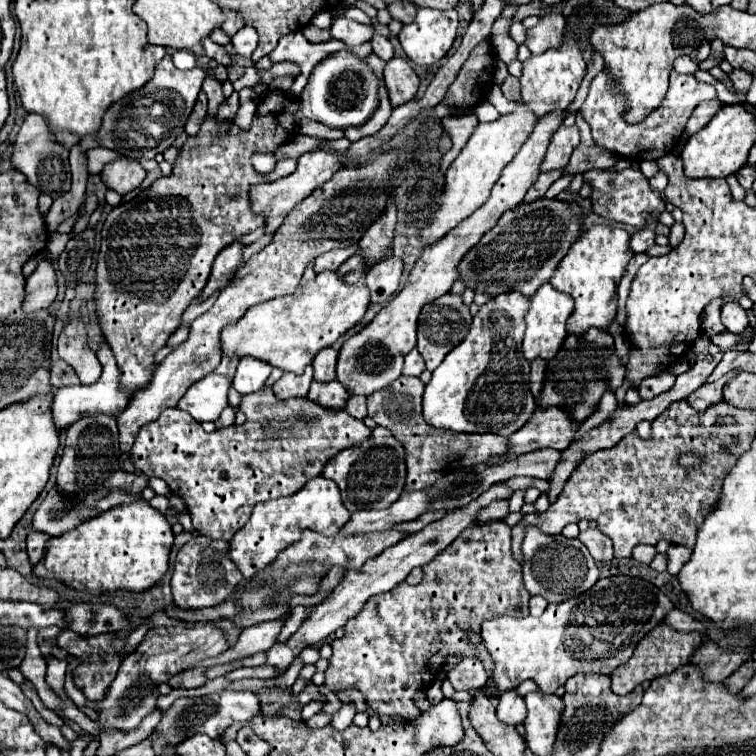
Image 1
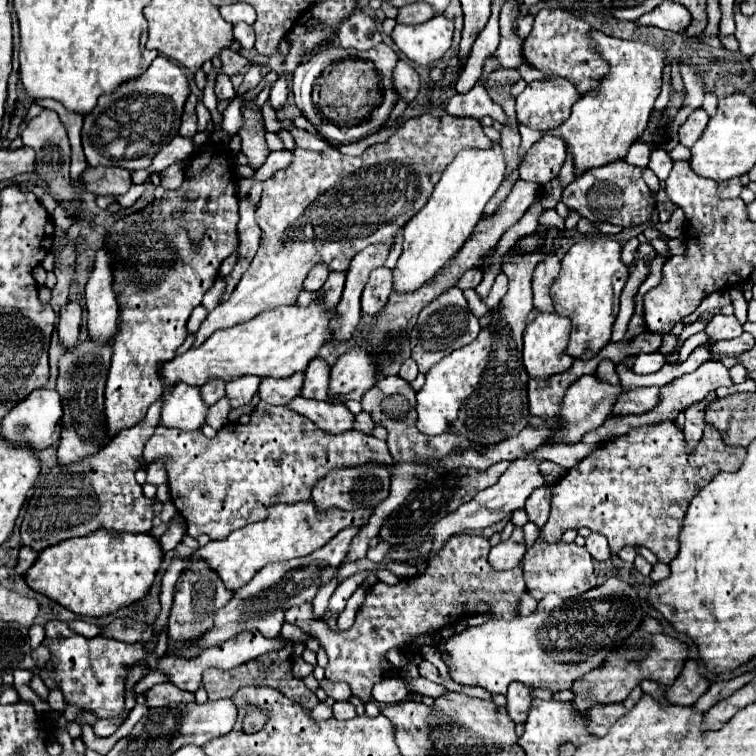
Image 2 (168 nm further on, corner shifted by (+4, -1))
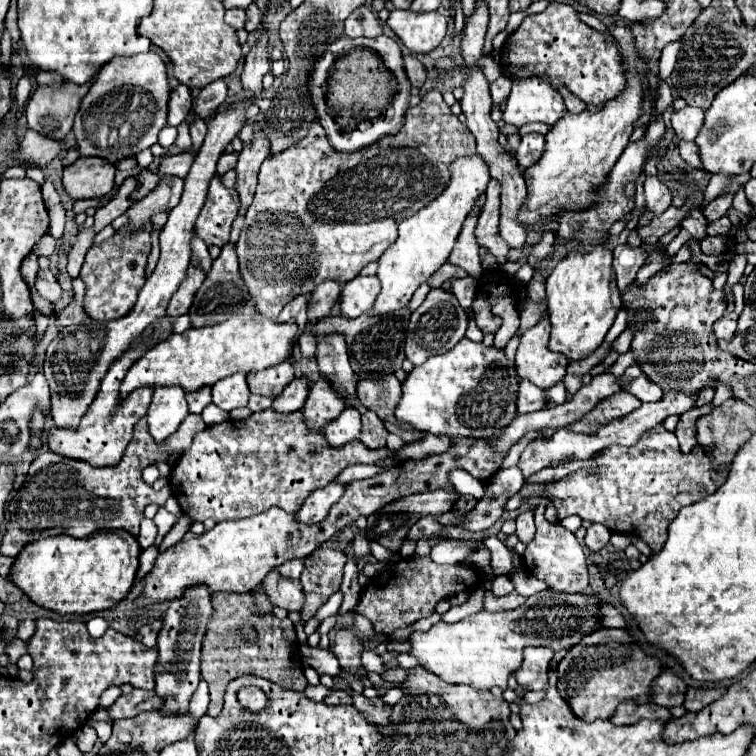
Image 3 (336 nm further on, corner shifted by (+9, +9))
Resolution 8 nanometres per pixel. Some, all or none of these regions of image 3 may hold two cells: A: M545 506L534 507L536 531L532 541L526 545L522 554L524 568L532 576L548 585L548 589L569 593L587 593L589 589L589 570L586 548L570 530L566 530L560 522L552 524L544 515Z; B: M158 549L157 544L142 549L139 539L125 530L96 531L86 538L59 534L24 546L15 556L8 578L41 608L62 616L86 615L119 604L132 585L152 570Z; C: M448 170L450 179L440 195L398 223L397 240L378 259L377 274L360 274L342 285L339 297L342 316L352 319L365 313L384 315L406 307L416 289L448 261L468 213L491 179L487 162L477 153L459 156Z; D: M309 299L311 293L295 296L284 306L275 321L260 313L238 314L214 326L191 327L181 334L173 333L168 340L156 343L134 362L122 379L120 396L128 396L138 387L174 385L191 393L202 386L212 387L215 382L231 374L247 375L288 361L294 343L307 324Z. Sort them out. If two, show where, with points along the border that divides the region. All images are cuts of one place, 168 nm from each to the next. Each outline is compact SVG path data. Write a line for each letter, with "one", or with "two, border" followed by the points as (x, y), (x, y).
A: one
B: two, border (143, 549), (138, 557), (137, 580)
C: two, border (377, 274), (376, 277), (380, 282), (380, 289), (368, 310), (369, 312)
D: two, border (275, 321), (282, 322), (293, 319), (297, 325), (296, 333), (298, 335)

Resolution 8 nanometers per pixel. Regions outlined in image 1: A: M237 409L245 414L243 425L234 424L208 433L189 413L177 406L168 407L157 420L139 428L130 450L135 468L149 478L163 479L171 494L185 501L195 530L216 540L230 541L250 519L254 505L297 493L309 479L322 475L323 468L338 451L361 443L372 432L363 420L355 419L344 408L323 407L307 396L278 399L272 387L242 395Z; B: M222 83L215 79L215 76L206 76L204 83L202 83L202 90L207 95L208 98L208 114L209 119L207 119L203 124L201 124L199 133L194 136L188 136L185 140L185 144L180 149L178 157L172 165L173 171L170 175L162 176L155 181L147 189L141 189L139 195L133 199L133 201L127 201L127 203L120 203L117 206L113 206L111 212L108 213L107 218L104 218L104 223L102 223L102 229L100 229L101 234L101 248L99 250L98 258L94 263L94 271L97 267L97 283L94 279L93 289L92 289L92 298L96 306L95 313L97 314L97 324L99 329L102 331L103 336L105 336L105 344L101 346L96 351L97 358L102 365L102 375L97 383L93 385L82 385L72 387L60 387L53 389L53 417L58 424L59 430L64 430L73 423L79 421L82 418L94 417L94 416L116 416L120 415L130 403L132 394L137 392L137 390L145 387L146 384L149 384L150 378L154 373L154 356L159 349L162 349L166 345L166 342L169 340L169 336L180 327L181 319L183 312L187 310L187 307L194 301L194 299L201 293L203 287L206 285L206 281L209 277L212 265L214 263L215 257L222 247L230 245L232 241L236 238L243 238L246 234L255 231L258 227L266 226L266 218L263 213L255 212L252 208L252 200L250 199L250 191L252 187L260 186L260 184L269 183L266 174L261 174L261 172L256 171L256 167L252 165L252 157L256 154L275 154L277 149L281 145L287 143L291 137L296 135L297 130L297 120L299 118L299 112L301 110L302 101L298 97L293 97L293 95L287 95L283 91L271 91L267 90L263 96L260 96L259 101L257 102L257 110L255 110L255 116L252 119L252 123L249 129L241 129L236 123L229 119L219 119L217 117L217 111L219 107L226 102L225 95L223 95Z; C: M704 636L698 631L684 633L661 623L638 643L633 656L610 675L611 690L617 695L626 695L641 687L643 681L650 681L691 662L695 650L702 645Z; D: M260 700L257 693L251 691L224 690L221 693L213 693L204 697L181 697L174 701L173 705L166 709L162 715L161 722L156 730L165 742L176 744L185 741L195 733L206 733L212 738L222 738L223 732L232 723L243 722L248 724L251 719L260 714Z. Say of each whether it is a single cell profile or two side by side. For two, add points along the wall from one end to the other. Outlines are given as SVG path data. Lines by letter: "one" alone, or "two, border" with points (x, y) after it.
A: one
B: two, border (105, 342), (120, 368), (120, 381), (133, 392)
C: one
D: one

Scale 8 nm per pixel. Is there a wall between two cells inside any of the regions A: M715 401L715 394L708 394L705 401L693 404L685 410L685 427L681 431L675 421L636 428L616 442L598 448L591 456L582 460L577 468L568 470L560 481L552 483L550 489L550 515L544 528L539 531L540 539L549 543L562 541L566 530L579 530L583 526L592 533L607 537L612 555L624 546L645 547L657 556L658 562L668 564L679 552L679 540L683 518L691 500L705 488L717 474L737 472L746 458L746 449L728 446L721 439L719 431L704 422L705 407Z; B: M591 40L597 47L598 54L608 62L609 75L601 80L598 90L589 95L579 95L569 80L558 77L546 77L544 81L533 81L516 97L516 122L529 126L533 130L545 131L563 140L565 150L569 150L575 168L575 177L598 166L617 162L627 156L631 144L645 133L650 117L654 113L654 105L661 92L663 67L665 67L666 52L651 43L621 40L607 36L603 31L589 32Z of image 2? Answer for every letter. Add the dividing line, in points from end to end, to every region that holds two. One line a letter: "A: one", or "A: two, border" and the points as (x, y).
A: two, border (706, 424), (700, 439), (691, 453), (685, 451), (685, 440), (682, 431)
B: two, border (580, 95), (563, 123), (546, 131)

